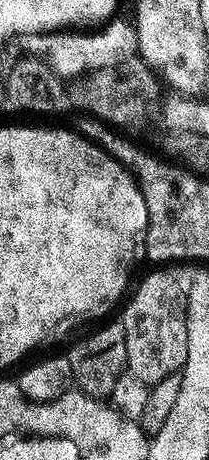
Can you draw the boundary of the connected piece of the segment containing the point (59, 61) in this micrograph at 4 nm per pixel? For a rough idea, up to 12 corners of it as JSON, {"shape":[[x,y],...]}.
{"shape":[[121,16],[98,31],[16,37],[60,78],[84,75],[138,51]]}

